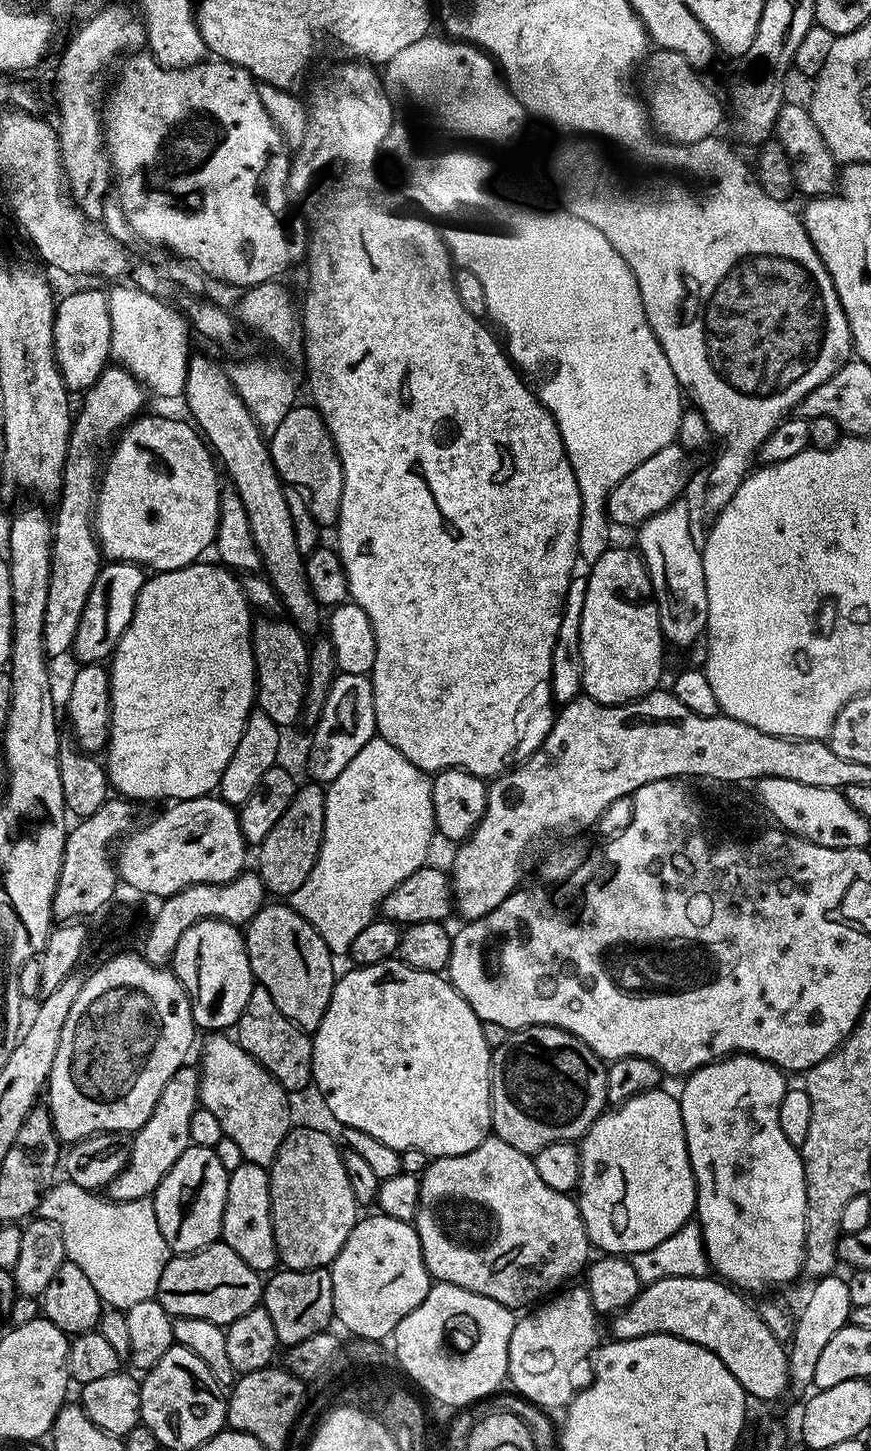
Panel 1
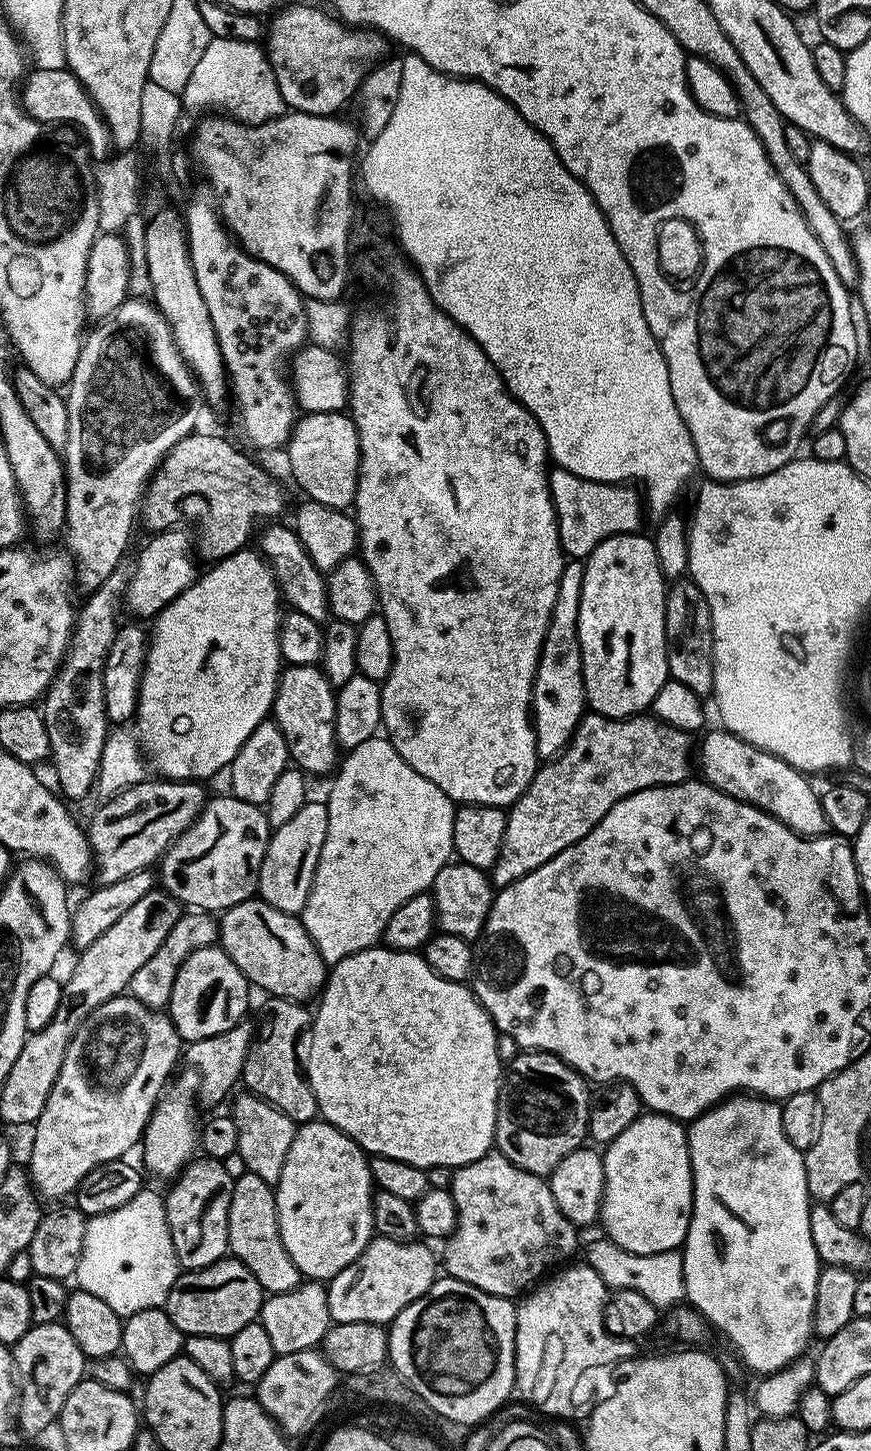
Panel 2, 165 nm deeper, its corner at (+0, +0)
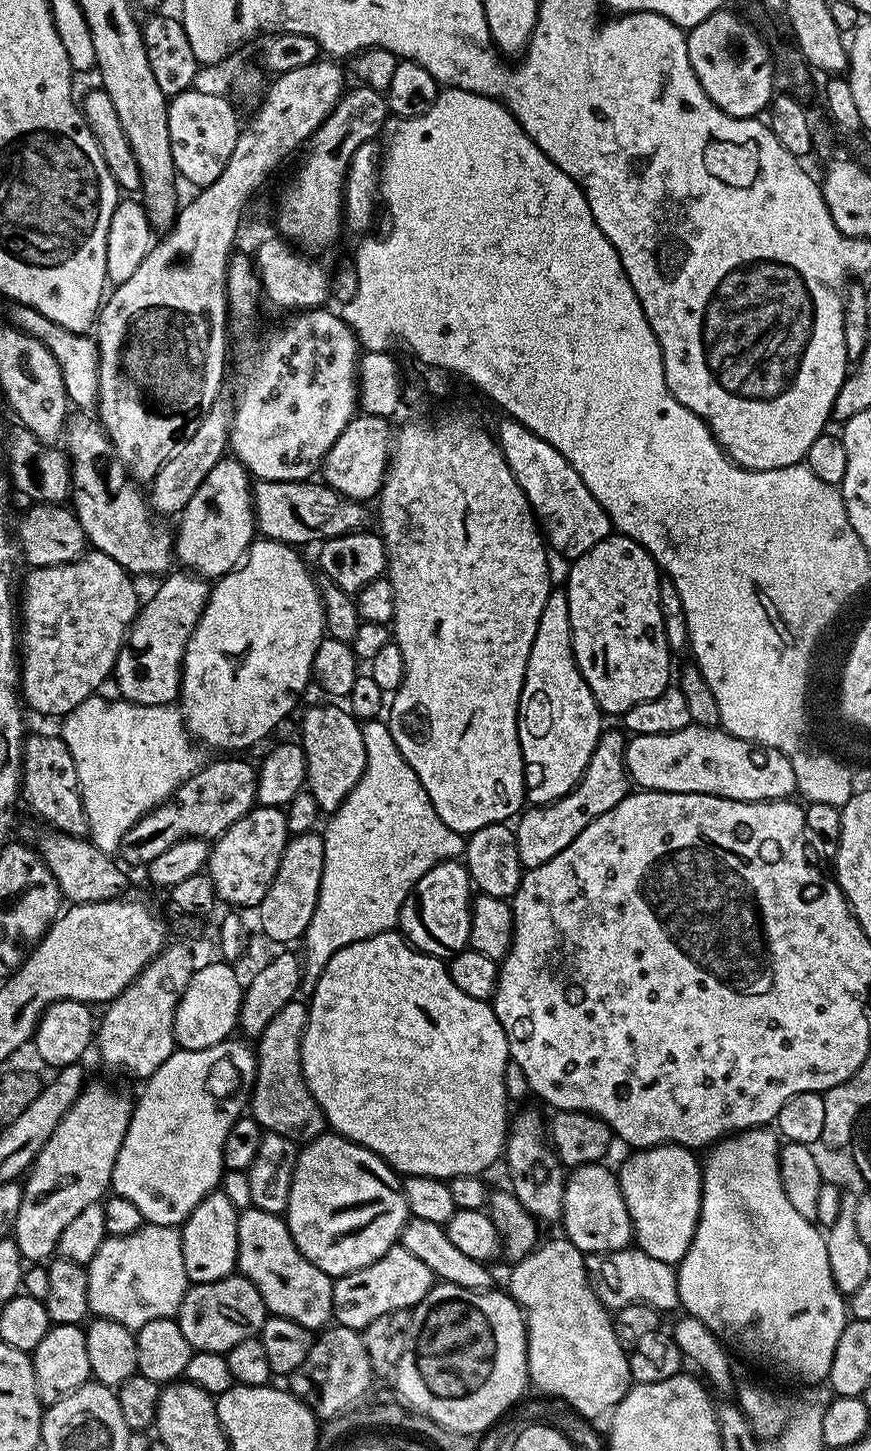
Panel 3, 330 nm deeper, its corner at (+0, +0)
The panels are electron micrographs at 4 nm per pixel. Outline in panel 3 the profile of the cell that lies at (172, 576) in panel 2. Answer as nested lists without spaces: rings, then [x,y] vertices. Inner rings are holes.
[[[225,458],[206,474],[202,486],[194,490],[194,498],[186,502],[184,511],[179,513],[180,525],[174,528],[174,556],[185,569],[205,578],[219,578],[232,571],[247,557],[248,547],[258,536],[256,509],[252,507],[253,477],[247,468],[235,458]]]

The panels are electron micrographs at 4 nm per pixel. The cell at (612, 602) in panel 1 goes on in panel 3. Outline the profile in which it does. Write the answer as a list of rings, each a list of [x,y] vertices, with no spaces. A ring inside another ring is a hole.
[[[613,534],[602,542],[598,542],[598,546],[586,550],[586,554],[582,554],[577,560],[571,561],[569,568],[572,569],[568,572],[566,591],[568,594],[568,605],[570,606],[572,649],[576,655],[576,665],[580,668],[582,678],[586,678],[586,682],[594,694],[596,705],[600,708],[601,713],[617,712],[617,714],[623,714],[629,712],[634,706],[638,706],[638,702],[650,702],[650,698],[658,698],[658,694],[662,694],[670,686],[668,675],[672,672],[671,658],[673,659],[673,657],[670,655],[668,639],[664,633],[662,610],[660,609],[660,581],[662,576],[657,569],[655,560],[652,559],[650,553],[641,544],[634,542],[630,537]]]

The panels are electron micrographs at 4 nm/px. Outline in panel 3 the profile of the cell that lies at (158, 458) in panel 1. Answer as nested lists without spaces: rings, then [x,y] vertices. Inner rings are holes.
[[[256,480],[252,489],[252,507],[256,509],[256,523],[261,537],[281,540],[284,544],[319,545],[330,538],[361,531],[368,520],[368,512],[359,500],[339,496],[323,482],[270,482]]]

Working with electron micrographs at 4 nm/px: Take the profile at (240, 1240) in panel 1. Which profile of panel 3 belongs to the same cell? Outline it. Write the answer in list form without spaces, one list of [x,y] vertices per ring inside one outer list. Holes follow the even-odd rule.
[[[253,1207],[240,1212],[236,1267],[239,1275],[247,1278],[254,1290],[262,1294],[262,1302],[271,1315],[290,1318],[290,1322],[298,1322],[298,1326],[309,1330],[323,1329],[333,1319],[333,1277],[318,1270],[318,1266],[294,1246],[294,1238],[283,1215],[275,1216]]]

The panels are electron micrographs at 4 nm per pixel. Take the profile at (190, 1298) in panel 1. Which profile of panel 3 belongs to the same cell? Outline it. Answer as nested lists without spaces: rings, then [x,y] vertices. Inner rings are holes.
[[[233,1274],[218,1282],[192,1284],[182,1298],[180,1308],[174,1317],[192,1349],[198,1352],[227,1353],[238,1342],[246,1338],[257,1338],[270,1313],[262,1302],[262,1294],[254,1290],[247,1278]]]

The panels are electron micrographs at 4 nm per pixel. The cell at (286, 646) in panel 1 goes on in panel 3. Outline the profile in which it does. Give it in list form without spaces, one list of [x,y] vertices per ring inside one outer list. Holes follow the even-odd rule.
[[[336,702],[316,704],[304,712],[300,720],[298,743],[306,754],[306,790],[314,794],[321,813],[336,812],[346,802],[350,790],[358,784],[366,768],[366,742],[361,721],[352,713],[340,709]]]

